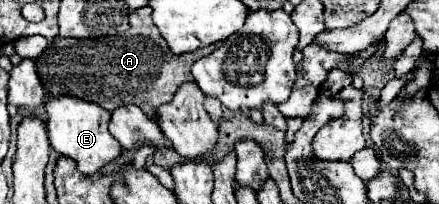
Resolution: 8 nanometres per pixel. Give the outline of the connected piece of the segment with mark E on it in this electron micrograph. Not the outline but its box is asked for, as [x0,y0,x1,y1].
[46,95,122,175]

